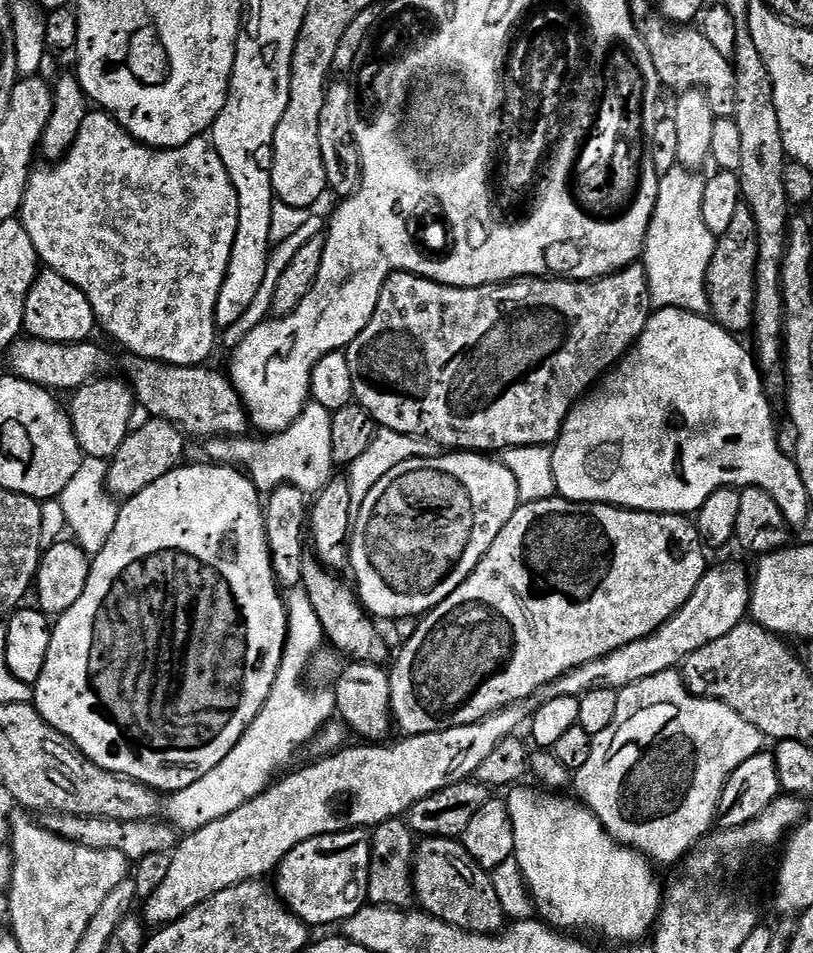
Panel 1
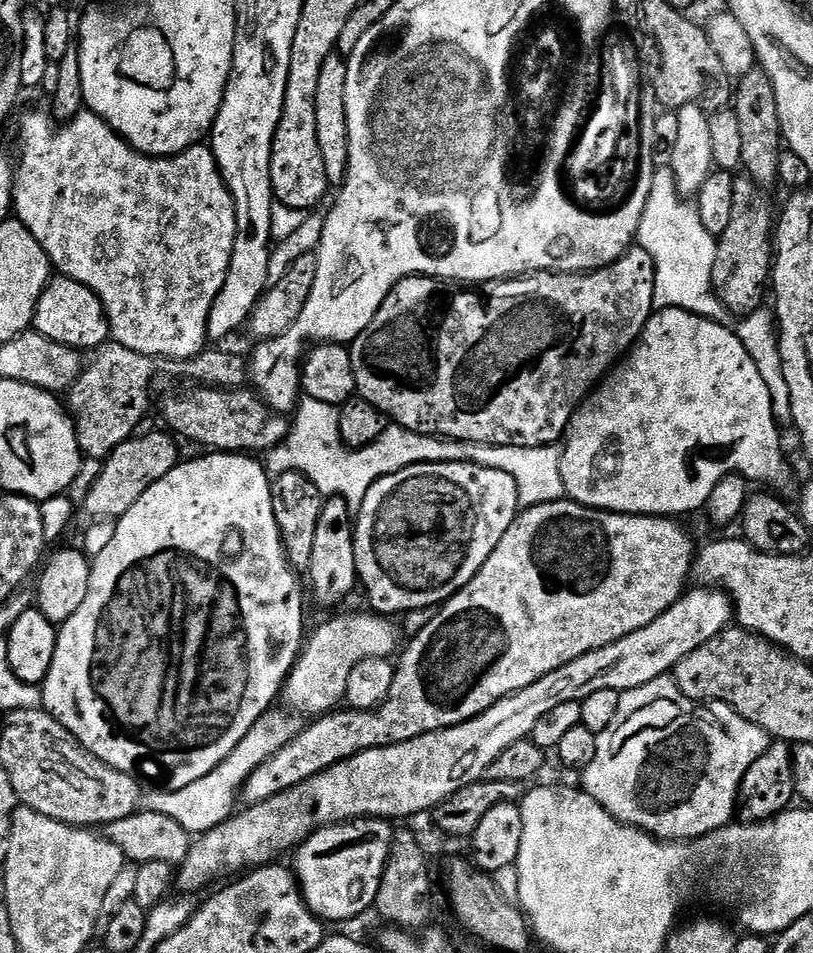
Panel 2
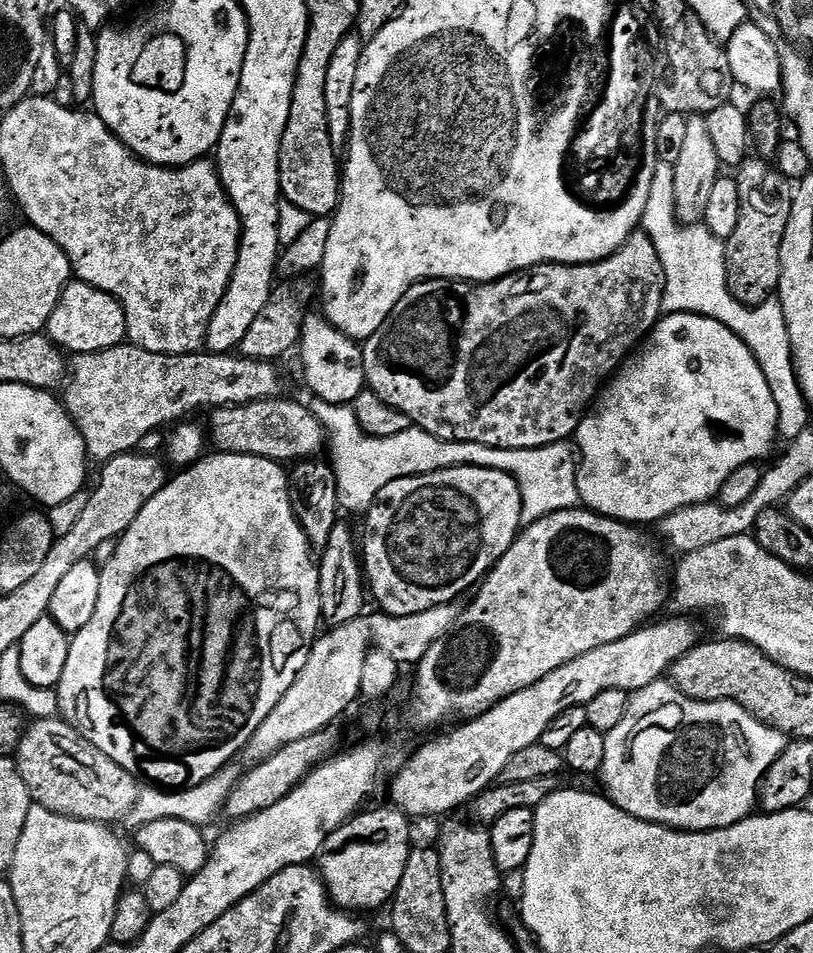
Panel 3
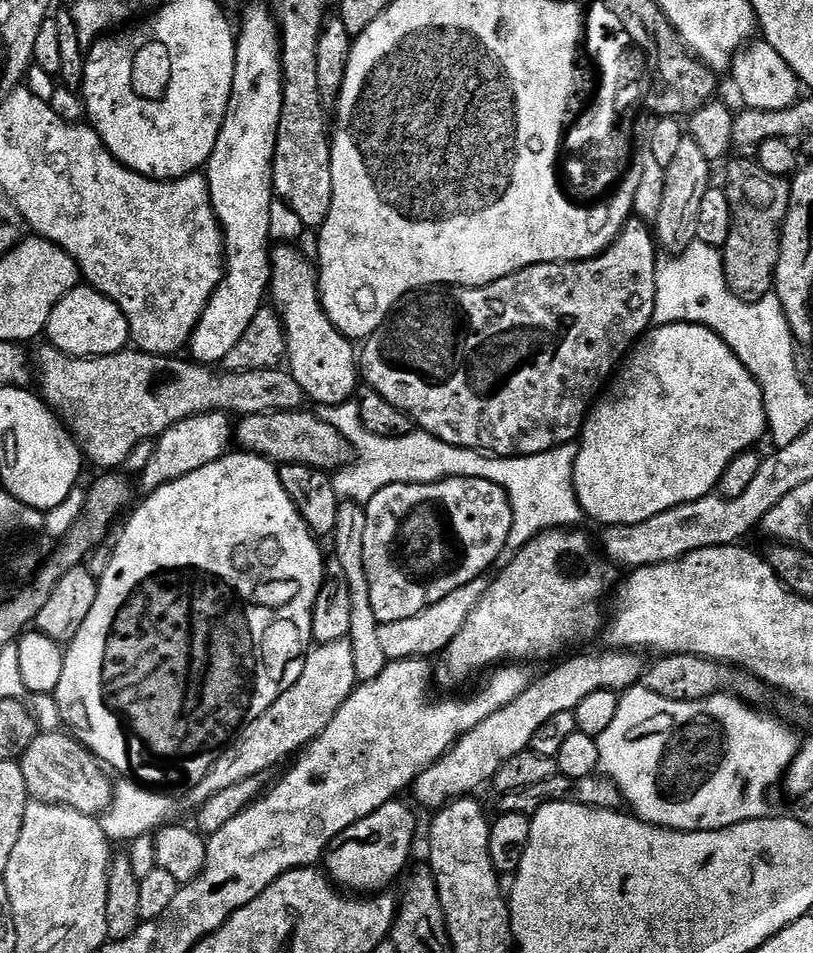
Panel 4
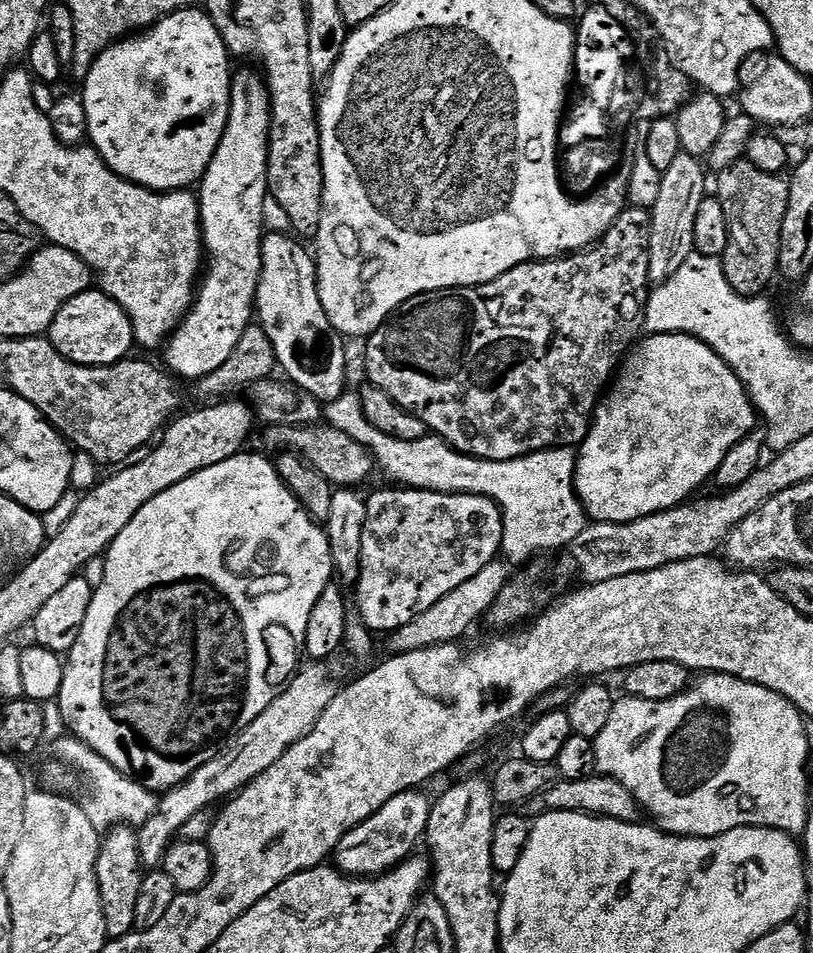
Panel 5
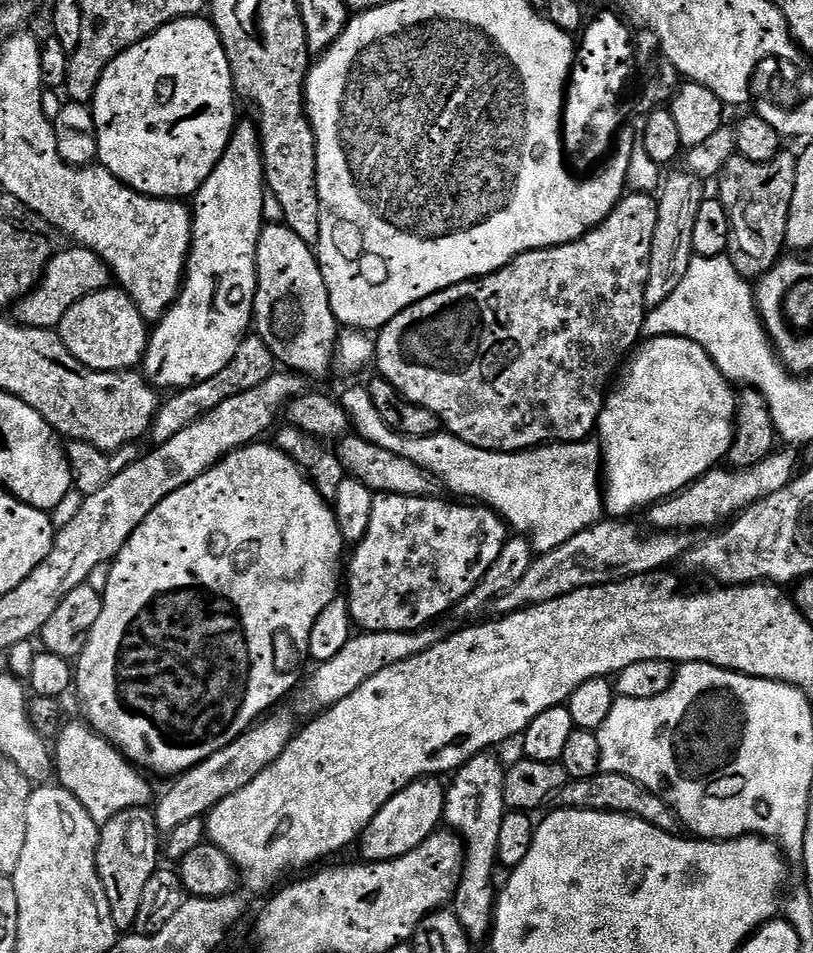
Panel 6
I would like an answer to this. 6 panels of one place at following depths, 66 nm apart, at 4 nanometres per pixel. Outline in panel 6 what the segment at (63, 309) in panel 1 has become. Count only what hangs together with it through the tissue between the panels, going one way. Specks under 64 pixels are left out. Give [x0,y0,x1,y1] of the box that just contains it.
[58,286,150,372]

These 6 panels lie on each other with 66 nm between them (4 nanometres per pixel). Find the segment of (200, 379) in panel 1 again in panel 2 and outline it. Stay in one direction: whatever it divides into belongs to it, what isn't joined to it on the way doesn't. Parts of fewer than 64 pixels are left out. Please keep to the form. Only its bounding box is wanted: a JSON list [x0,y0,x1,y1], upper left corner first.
[160,386,289,454]

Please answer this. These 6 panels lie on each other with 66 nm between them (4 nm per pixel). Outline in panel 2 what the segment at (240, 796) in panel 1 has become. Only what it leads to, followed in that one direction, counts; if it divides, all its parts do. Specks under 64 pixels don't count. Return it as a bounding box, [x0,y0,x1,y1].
[144,715,297,834]

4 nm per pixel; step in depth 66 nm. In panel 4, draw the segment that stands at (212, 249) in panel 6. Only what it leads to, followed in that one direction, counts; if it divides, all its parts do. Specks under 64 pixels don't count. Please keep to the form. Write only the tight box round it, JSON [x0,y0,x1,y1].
[191,4,283,366]

